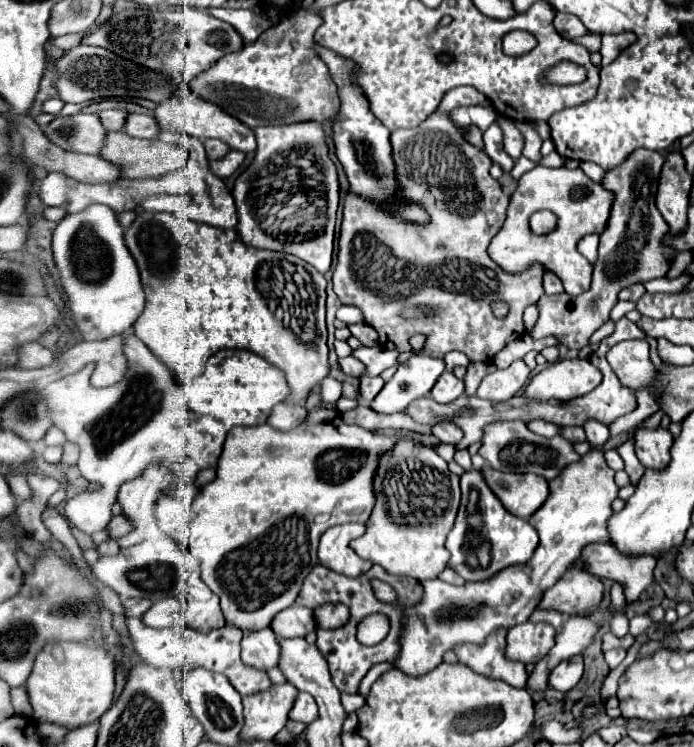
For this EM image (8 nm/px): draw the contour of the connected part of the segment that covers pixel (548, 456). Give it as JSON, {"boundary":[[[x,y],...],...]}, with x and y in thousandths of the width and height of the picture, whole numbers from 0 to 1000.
{"boundary":[[[752,562],[703,568],[697,573],[697,584],[695,584],[695,594],[689,600],[689,608],[712,629],[723,629],[723,632],[769,632],[769,635],[784,637],[787,643],[801,640],[804,632],[813,624],[836,616],[836,610],[827,605],[824,594],[816,586],[798,584],[798,586],[790,589],[790,586],[772,584],[769,578],[764,578],[758,573],[758,568]]]}

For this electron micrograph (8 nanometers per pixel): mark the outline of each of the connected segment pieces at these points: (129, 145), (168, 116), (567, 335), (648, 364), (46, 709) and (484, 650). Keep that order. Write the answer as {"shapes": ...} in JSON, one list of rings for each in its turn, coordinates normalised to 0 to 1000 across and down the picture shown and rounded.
{"shapes":[[[[156,179],[144,206],[147,212],[173,222],[176,233],[184,238],[231,238],[236,233],[259,228],[271,217],[271,203],[254,193],[242,193],[233,187],[202,187],[179,179]]],[[[268,115],[251,131],[231,137],[222,150],[225,150],[228,166],[233,166],[236,185],[245,185],[256,174],[262,174],[280,185],[317,185],[326,193],[331,193],[334,201],[346,201],[352,206],[363,206],[369,201],[369,185],[366,185],[363,171],[349,166],[343,158],[326,153],[311,139],[297,137],[297,134],[285,134],[285,129],[280,129],[280,123],[274,123]]],[[[919,198],[911,206],[905,206],[893,222],[870,230],[867,249],[888,260],[888,270],[882,278],[879,300],[865,316],[865,345],[856,356],[853,383],[836,396],[781,396],[775,404],[778,426],[761,444],[767,452],[784,452],[795,447],[804,450],[813,463],[836,469],[847,461],[850,450],[879,426],[879,415],[888,410],[888,396],[896,386],[914,378],[934,378],[939,372],[960,369],[963,343],[968,340],[968,335],[957,332],[951,321],[963,308],[963,300],[942,270],[954,220],[954,206]]],[[[902,455],[902,458],[893,458],[890,463],[882,463],[873,482],[879,485],[885,501],[890,503],[890,509],[908,519],[914,527],[916,527],[916,535],[919,535],[919,544],[914,552],[896,557],[888,562],[888,568],[879,570],[879,581],[882,584],[890,584],[893,578],[902,578],[902,576],[916,576],[919,568],[925,568],[931,560],[937,560],[942,552],[951,549],[951,541],[948,541],[948,530],[939,525],[939,511],[945,506],[945,493],[934,477],[934,458],[931,455]]],[[[69,862],[69,867],[52,878],[37,924],[52,967],[75,967],[101,977],[141,967],[164,937],[164,884],[153,870],[124,862]]],[[[715,843],[709,851],[703,851],[697,865],[666,862],[657,867],[657,876],[666,889],[671,889],[689,902],[723,910],[741,921],[755,921],[761,910],[755,889],[741,889],[738,884],[729,884],[726,857],[729,857],[729,843]]]]}

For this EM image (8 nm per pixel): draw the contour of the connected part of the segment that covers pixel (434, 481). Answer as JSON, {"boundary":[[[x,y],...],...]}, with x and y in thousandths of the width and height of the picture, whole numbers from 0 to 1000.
{"boundary":[[[579,592],[568,605],[550,610],[539,643],[542,677],[527,699],[527,715],[507,723],[516,744],[548,755],[562,768],[591,771],[602,779],[631,774],[646,758],[648,739],[640,726],[651,710],[657,680],[663,675],[660,637],[651,635],[622,600],[597,592]]]}

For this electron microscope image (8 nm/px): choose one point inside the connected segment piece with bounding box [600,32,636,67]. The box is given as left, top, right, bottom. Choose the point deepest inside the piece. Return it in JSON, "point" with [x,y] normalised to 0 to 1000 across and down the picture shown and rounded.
{"point":[880,59]}

